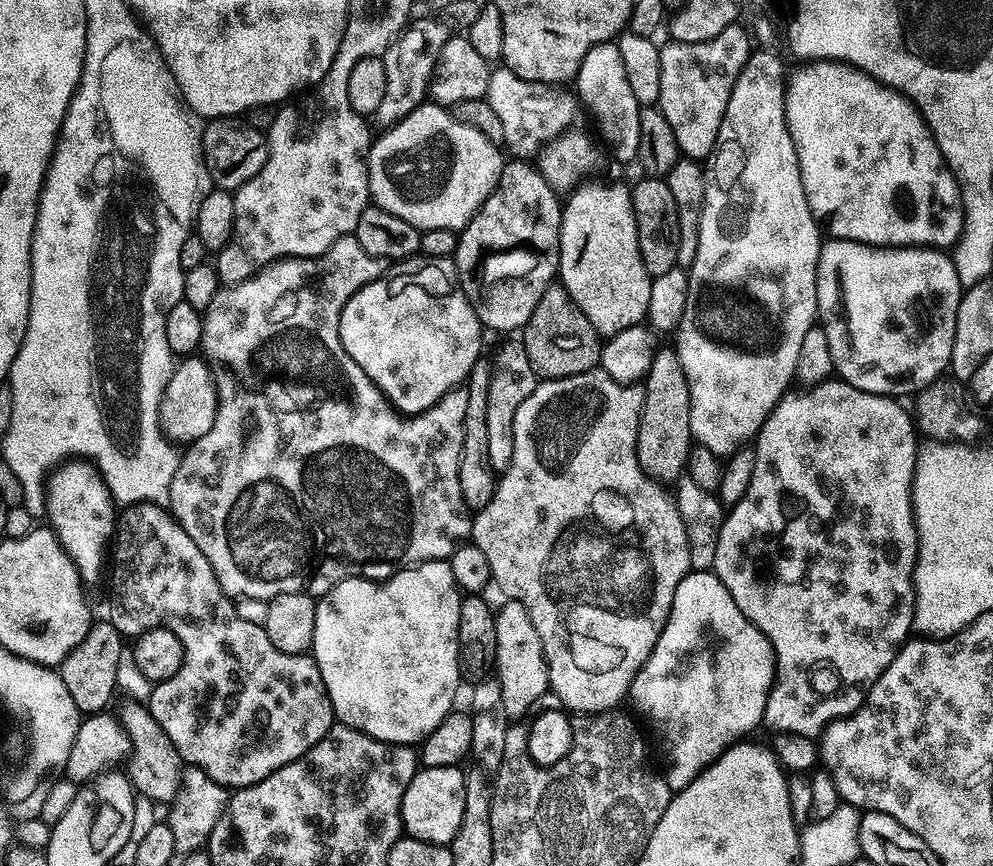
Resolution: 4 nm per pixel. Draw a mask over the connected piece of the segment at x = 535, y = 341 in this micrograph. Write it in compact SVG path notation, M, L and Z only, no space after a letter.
M559 282L551 284L546 290L546 294L542 294L542 298L538 298L538 306L534 306L534 314L530 314L530 318L524 323L522 339L526 346L526 355L530 358L530 366L534 366L537 377L544 380L557 380L574 374L590 372L600 362L602 337L596 333L594 326L590 326L586 314L582 314L582 310L578 310L578 306L570 298L570 294Z

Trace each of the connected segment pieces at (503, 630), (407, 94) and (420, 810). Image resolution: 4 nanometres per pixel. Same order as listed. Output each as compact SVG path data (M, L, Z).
M505 599L496 614L496 658L494 676L500 681L502 702L506 706L506 714L510 718L523 718L536 708L538 698L548 691L548 664L544 660L544 644L538 638L538 630L534 630L534 622L530 622L530 614L526 614L526 606L517 600Z
M439 19L415 20L405 27L382 57L386 66L386 94L374 117L375 123L380 123L381 129L392 127L402 118L406 118L406 114L410 114L419 104L425 103L430 92L436 59L438 54L442 54L442 46L446 46L450 35L449 25Z
M434 766L417 770L410 786L406 786L406 794L402 798L400 823L407 835L431 844L451 845L466 810L468 782L465 769L462 769L460 766Z

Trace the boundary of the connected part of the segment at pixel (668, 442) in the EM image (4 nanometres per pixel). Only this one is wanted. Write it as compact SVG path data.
M661 347L657 351L648 375L642 381L642 387L644 390L644 405L640 415L638 442L636 443L640 468L651 480L675 482L685 475L688 467L688 455L694 446L692 431L690 430L690 390L686 382L686 374L682 370L682 362L678 358L675 347Z

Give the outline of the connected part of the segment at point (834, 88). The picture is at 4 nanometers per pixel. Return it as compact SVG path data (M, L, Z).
M814 60L799 65L796 73L789 75L784 89L784 109L786 110L786 126L790 130L790 138L794 142L794 150L798 154L798 166L802 174L802 190L806 194L806 202L817 221L826 229L829 237L837 240L853 240L863 244L873 244L879 248L934 248L948 250L955 245L964 225L964 203L960 200L960 188L944 161L940 148L928 123L921 116L915 104L902 92L895 88L887 88L873 76L855 68L853 64L845 64L839 60Z

